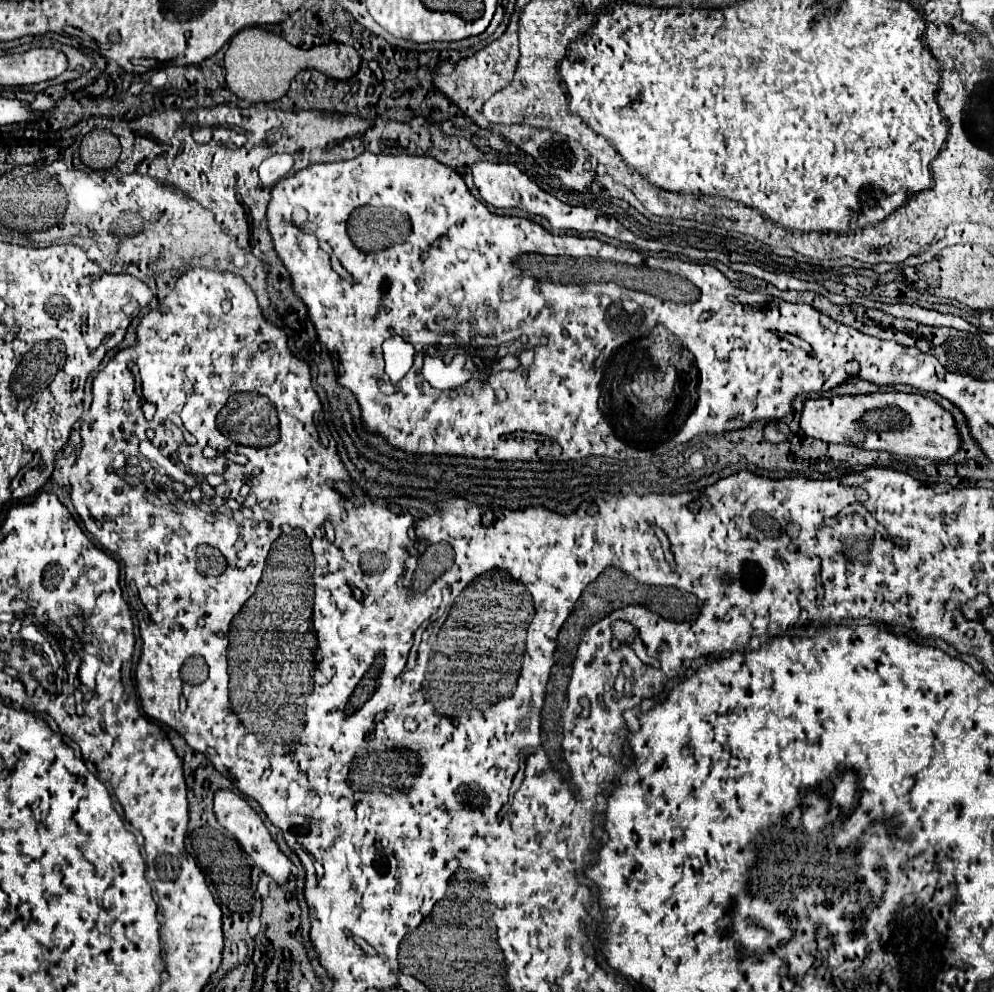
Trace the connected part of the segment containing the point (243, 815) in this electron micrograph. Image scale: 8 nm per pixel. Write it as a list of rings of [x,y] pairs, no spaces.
[[[226,789],[216,791],[216,795],[214,795],[214,813],[218,817],[218,823],[224,829],[228,829],[238,839],[238,843],[242,845],[242,849],[254,859],[254,863],[266,875],[272,877],[272,881],[276,881],[276,883],[282,885],[282,883],[286,883],[290,879],[290,875],[292,875],[292,861],[280,851],[278,843],[272,839],[272,835],[266,829],[266,825],[262,823],[260,815],[246,803],[246,799],[242,799],[240,795],[236,795],[232,791],[226,791]]]

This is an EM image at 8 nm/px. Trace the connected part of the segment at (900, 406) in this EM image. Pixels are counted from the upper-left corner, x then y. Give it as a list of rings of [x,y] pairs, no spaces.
[[[872,393],[810,399],[804,405],[800,427],[810,437],[826,443],[876,449],[900,457],[948,461],[960,451],[960,433],[952,413],[930,397],[914,393]]]

